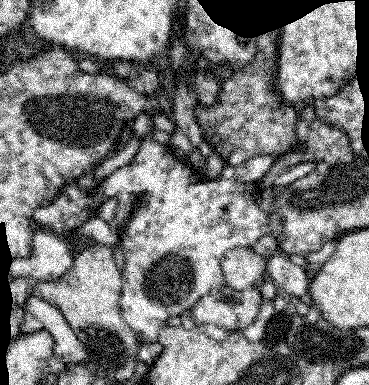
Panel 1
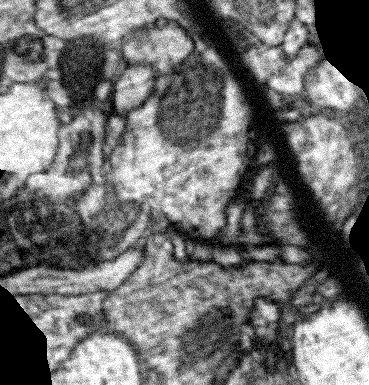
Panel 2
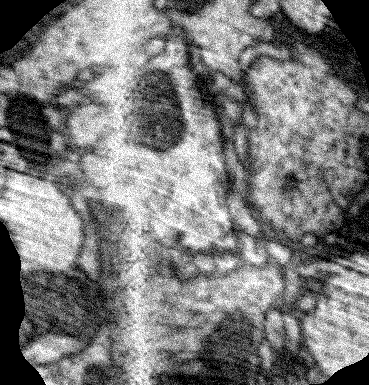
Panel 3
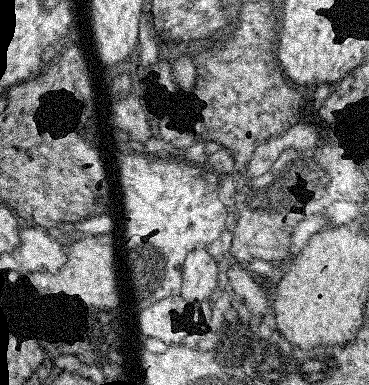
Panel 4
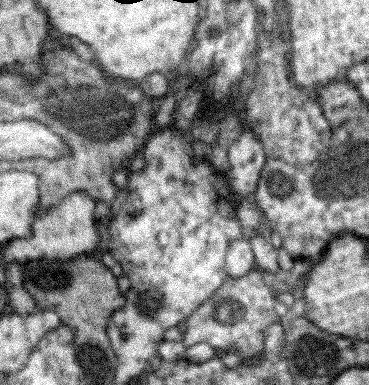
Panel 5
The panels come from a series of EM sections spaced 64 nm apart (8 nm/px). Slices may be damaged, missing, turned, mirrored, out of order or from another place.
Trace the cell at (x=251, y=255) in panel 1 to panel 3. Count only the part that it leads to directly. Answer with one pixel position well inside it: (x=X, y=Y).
(x=86, y=125)

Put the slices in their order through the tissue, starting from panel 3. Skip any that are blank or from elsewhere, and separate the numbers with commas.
3, 2, 4, 1, 5

